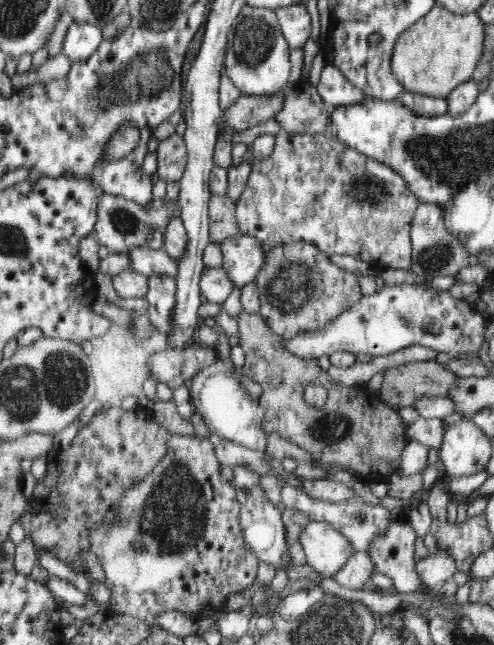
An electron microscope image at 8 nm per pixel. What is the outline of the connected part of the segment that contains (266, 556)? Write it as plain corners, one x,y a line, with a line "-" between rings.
243,464
233,469
233,487
236,489
238,502
241,504
239,511
239,523
241,531
249,548
252,558
274,565
275,569
283,569
286,572
288,565
292,564
292,556
289,557
290,546
286,545
284,537
284,524
282,514
276,506
268,501
266,493
259,485
260,475
246,468

